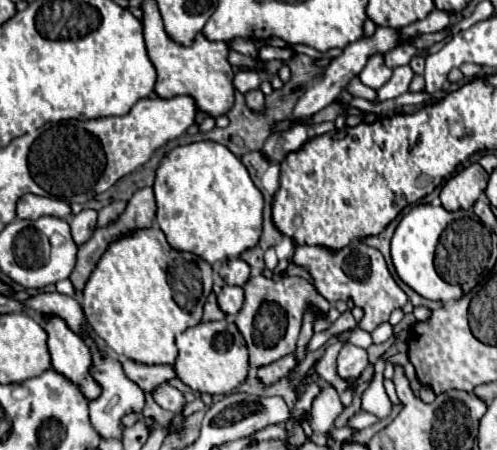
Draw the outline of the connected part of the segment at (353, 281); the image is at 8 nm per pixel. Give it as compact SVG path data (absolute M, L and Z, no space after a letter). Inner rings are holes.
M353 242L341 250L329 250L325 246L307 246L299 244L293 254L293 264L307 270L315 282L315 288L321 296L325 296L329 302L337 300L353 300L355 306L363 308L365 316L361 320L361 328L367 332L373 332L381 322L389 320L389 314L395 308L403 308L409 300L407 294L399 288L399 284L393 280L387 264L381 268L381 252L365 246L363 242ZM379 264L379 268L375 268Z

